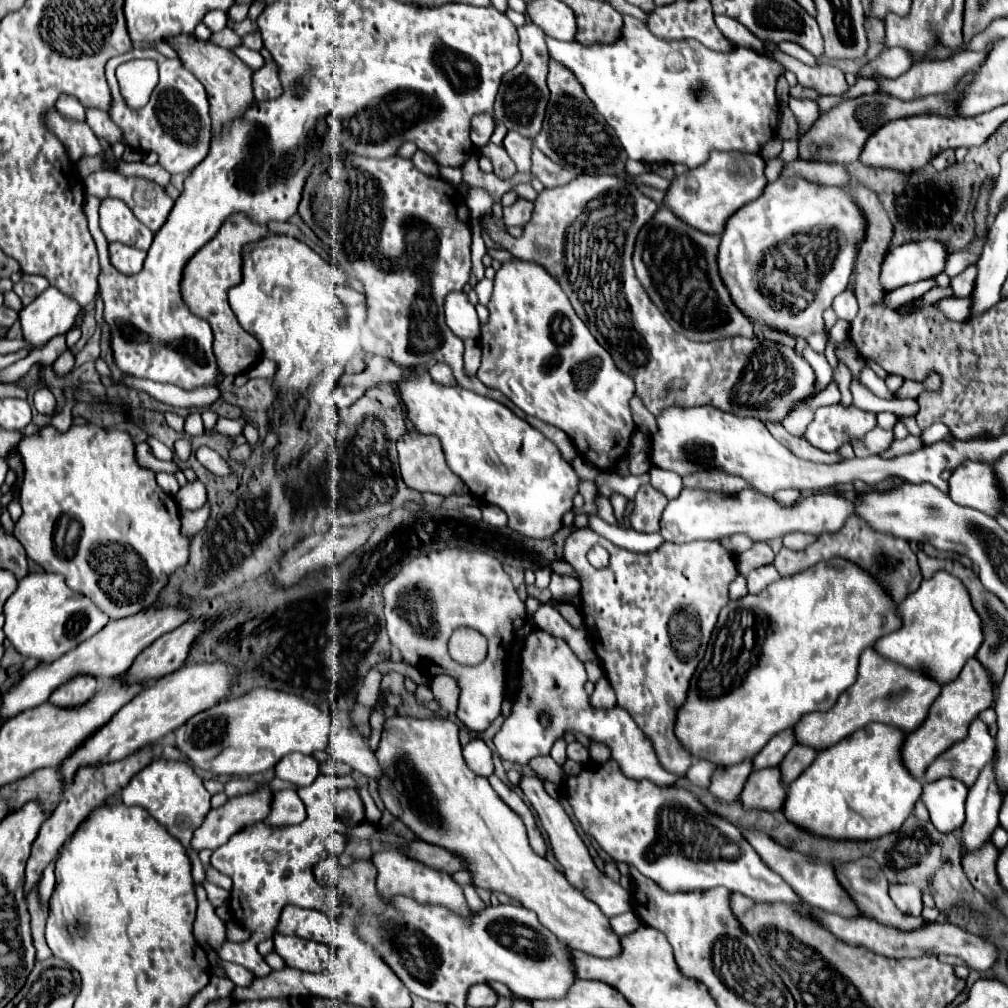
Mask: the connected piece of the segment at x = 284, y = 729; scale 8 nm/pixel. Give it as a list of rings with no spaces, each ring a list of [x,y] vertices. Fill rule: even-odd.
[[[252,689],[244,697],[226,699],[216,707],[194,715],[188,723],[174,731],[176,747],[190,759],[190,763],[212,775],[254,775],[272,769],[288,753],[312,755],[318,749],[328,747],[332,715],[320,705],[312,705],[302,697],[274,691],[274,689]]]

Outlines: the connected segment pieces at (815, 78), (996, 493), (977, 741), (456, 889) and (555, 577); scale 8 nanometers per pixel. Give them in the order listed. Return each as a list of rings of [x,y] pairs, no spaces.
[[[766,43],[768,49],[772,49],[772,55],[778,63],[782,63],[786,67],[786,71],[792,71],[798,77],[798,83],[802,87],[814,89],[818,95],[846,95],[848,85],[844,81],[844,73],[840,69],[836,69],[834,65],[816,65],[816,67],[808,67],[802,65],[800,61],[792,59],[790,55],[782,53],[774,43]]]
[[[964,461],[950,477],[950,495],[956,505],[980,509],[988,517],[1002,513],[1004,491],[994,475],[992,463],[986,461]]]
[[[976,719],[970,725],[970,733],[964,741],[954,743],[948,751],[938,755],[924,773],[924,783],[936,781],[936,777],[956,777],[966,787],[972,787],[982,767],[994,755],[994,739],[988,733],[986,723]]]
[[[381,851],[372,855],[371,858],[377,869],[376,888],[382,895],[384,901],[390,901],[394,895],[408,895],[420,901],[422,905],[448,905],[448,909],[456,911],[458,915],[468,915],[468,903],[464,899],[462,887],[452,881],[448,873],[434,871],[414,859],[408,859],[396,851]]]
[[[552,573],[552,581],[550,581],[550,587],[548,587],[554,595],[554,599],[562,597],[562,595],[578,595],[580,593],[580,583],[578,579],[574,577],[562,577],[558,573]]]

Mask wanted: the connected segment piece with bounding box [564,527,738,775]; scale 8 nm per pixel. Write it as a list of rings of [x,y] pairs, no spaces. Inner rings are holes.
[[[590,527],[578,529],[570,533],[564,543],[564,559],[576,569],[582,583],[582,611],[586,631],[594,641],[594,651],[602,659],[606,677],[618,697],[618,707],[626,709],[638,727],[650,737],[654,743],[656,755],[660,763],[670,773],[686,773],[694,763],[690,753],[680,749],[680,743],[674,735],[676,709],[684,705],[684,697],[688,693],[690,679],[704,657],[706,645],[710,641],[712,629],[716,625],[720,609],[728,603],[728,585],[738,575],[734,555],[726,551],[718,541],[692,541],[692,543],[664,543],[654,553],[632,553],[620,549],[594,533]],[[602,545],[610,553],[610,565],[606,569],[594,569],[586,553],[594,547]]]

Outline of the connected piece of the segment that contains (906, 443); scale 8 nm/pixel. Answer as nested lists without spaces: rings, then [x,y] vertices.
[[[908,435],[906,438],[901,440],[898,445],[901,447],[900,450],[902,451],[902,454],[914,452],[923,446],[921,440],[912,435]]]

